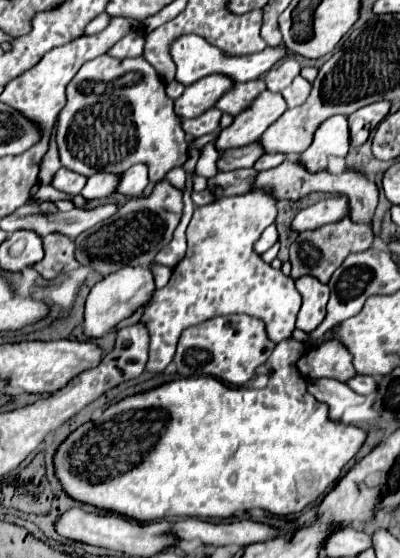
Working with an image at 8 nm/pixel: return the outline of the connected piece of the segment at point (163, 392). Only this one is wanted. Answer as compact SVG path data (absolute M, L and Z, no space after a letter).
M294 338L282 340L280 344L274 346L272 354L267 363L273 368L274 374L270 376L270 382L262 390L252 390L252 388L234 388L224 384L222 380L216 380L212 376L200 376L200 378L180 378L166 382L158 388L126 396L120 402L114 402L106 408L104 420L102 422L86 422L80 428L76 428L56 450L54 454L54 474L58 482L62 484L62 490L76 502L90 504L102 510L118 512L128 518L140 520L140 522L150 522L150 520L160 520L160 518L176 518L176 516L198 516L198 518L228 518L234 516L238 510L250 510L250 508L262 508L272 514L284 516L284 514L294 514L300 512L304 506L314 502L324 490L340 476L344 464L348 464L358 448L362 446L366 432L348 426L344 422L332 422L328 418L328 406L324 402L318 402L312 394L306 392L306 380L298 374L296 370L296 360L306 352L306 346Z

